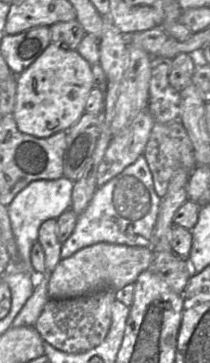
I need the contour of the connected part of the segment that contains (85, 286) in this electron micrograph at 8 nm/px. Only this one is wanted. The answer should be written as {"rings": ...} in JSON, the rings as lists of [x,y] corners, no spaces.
{"rings":[[[100,242],[77,251],[72,256],[61,259],[53,271],[48,273],[48,294],[52,299],[76,298],[99,290],[118,291],[135,283],[138,276],[149,269],[154,259],[150,247],[128,246]]]}

